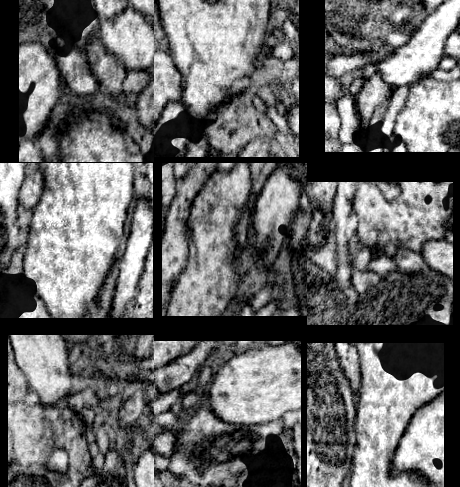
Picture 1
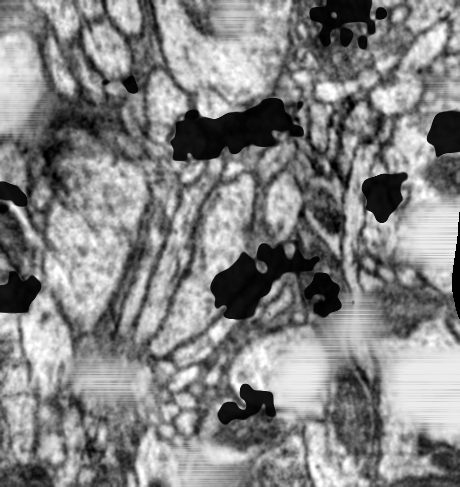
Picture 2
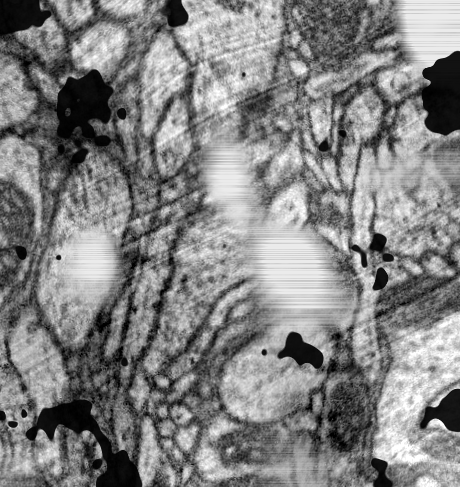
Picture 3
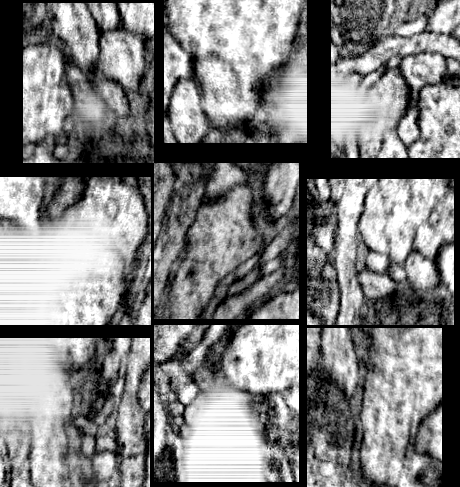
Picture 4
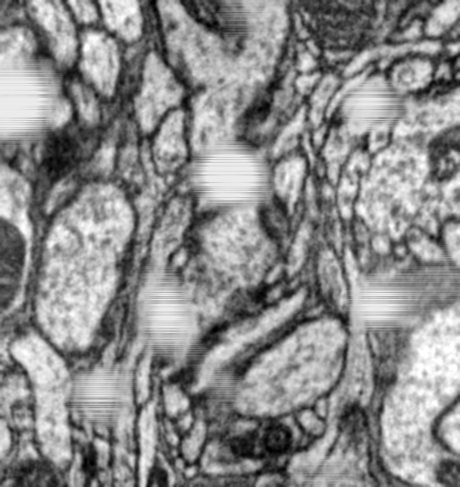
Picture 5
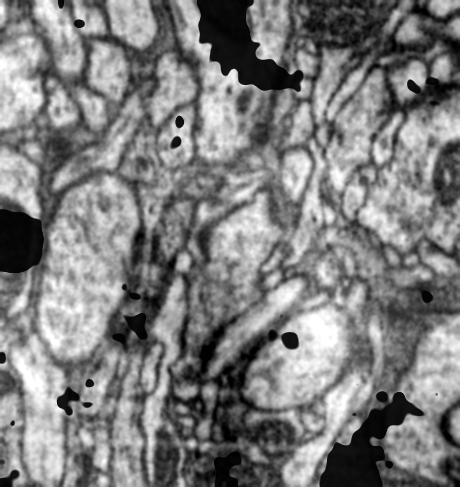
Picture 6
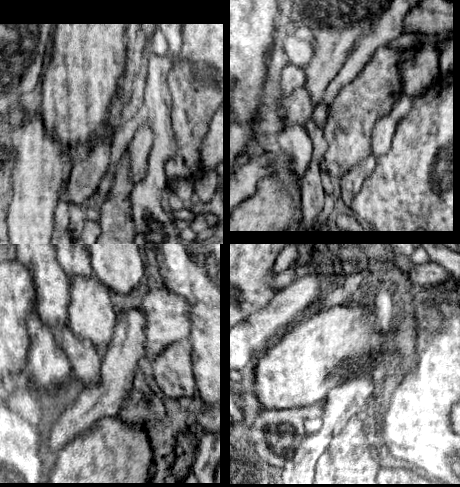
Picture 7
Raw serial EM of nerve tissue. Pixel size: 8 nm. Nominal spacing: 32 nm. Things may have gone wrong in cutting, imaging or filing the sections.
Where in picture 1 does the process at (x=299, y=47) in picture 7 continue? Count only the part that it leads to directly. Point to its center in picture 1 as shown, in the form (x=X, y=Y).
(x=285, y=52)

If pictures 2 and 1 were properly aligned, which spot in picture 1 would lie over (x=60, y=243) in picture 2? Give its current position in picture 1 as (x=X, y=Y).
(x=46, y=240)

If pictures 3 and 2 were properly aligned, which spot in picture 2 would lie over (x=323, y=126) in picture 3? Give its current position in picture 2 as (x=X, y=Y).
(x=321, y=125)

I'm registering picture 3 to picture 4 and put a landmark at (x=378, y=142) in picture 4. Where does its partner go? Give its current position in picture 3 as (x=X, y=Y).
(x=356, y=166)

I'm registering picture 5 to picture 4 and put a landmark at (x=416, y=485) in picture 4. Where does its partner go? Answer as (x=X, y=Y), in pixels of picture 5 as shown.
(x=429, y=482)

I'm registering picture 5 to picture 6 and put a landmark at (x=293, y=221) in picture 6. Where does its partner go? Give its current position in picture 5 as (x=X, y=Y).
(x=294, y=222)

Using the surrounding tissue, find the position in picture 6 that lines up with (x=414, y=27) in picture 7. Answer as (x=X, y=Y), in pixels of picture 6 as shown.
(x=404, y=42)

